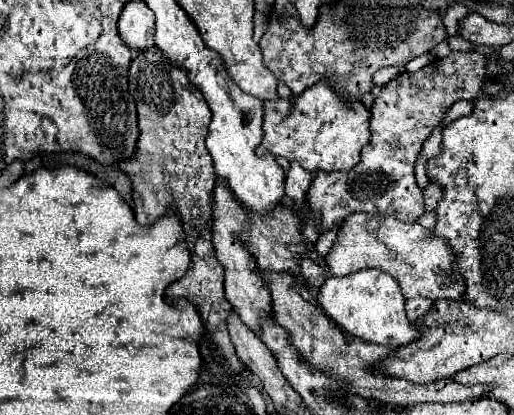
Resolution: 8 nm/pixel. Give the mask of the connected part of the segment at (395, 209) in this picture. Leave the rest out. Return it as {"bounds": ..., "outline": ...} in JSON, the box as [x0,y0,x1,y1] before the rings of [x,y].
{"bounds":[305,51,487,233],"outline":[[[453,51],[449,57],[443,57],[437,61],[439,63],[429,63],[427,67],[415,73],[405,71],[397,79],[383,85],[381,95],[375,97],[373,107],[371,107],[371,139],[361,151],[361,161],[351,171],[329,171],[329,173],[315,171],[311,187],[305,195],[305,207],[309,213],[319,217],[321,233],[333,227],[341,227],[345,217],[349,217],[355,211],[379,213],[379,215],[387,213],[387,215],[395,215],[401,221],[417,221],[425,213],[423,191],[415,179],[415,161],[419,157],[423,143],[427,141],[431,129],[445,117],[447,103],[451,107],[459,99],[485,97],[485,93],[481,91],[481,83],[485,79],[485,63],[487,63],[483,53],[455,53]]]}

